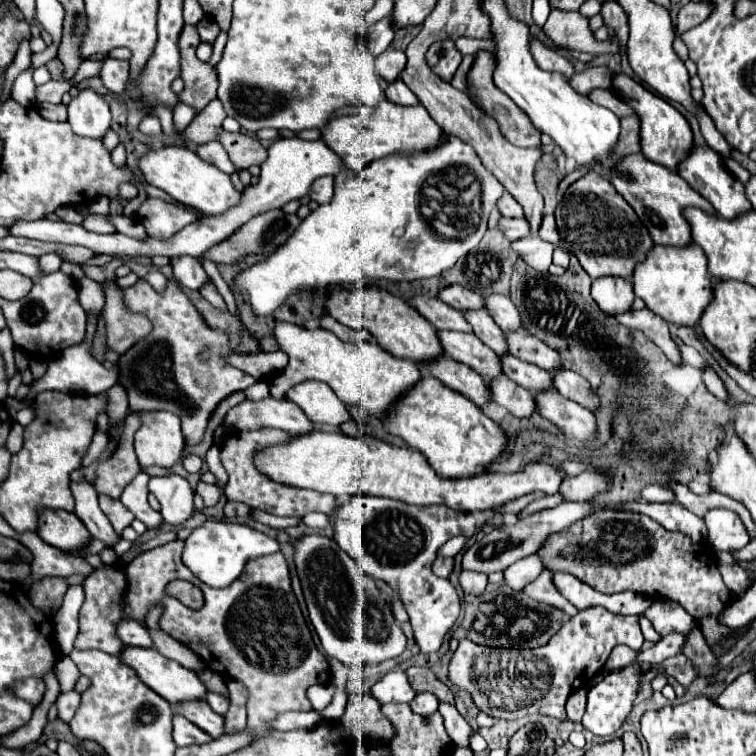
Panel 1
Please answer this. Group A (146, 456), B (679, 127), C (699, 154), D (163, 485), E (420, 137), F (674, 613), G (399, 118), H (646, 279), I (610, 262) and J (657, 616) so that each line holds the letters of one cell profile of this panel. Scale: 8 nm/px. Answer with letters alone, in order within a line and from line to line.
A
B
C
D
E G
F J
H
I

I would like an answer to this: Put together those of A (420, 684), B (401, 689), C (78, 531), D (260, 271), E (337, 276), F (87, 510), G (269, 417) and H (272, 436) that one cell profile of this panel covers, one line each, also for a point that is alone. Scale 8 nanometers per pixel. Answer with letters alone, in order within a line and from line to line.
A
B
C
D E
F
G
H

